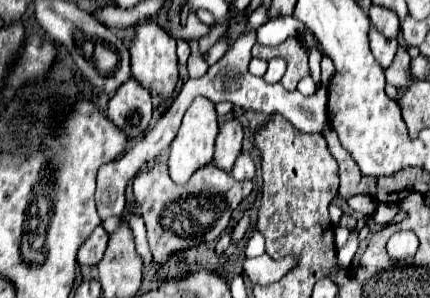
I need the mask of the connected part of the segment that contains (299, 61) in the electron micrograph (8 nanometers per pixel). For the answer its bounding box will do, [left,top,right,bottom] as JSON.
[252,38,310,90]

